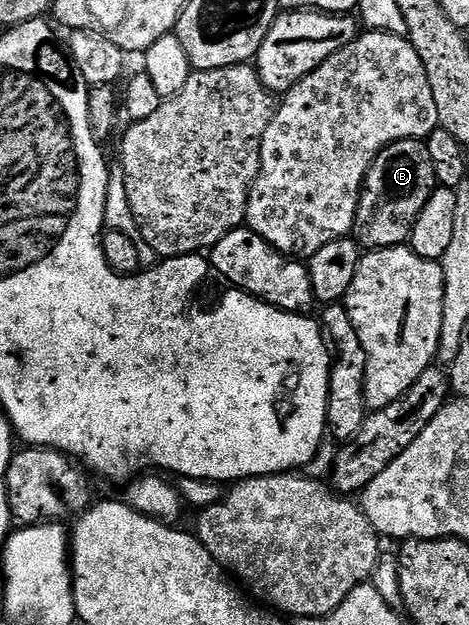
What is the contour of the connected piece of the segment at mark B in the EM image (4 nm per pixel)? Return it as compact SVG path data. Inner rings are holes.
M422 140L395 141L377 155L363 180L359 206L355 216L354 240L364 250L391 249L411 236L415 216L425 207L437 188L433 163Z

